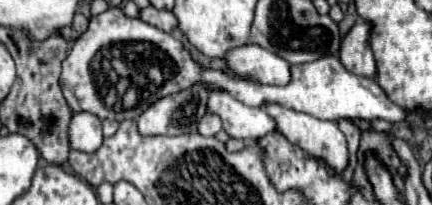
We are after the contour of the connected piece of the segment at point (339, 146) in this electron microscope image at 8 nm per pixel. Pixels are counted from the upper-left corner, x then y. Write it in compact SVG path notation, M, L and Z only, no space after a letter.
M267 104L265 112L277 122L277 130L291 140L295 146L303 148L305 152L311 152L311 156L319 156L319 160L323 160L329 168L335 168L335 172L343 172L349 164L349 150L347 150L347 142L343 132L339 130L337 122L325 122L319 120L315 116L303 114L303 112L295 112L291 108L279 106L279 104Z

